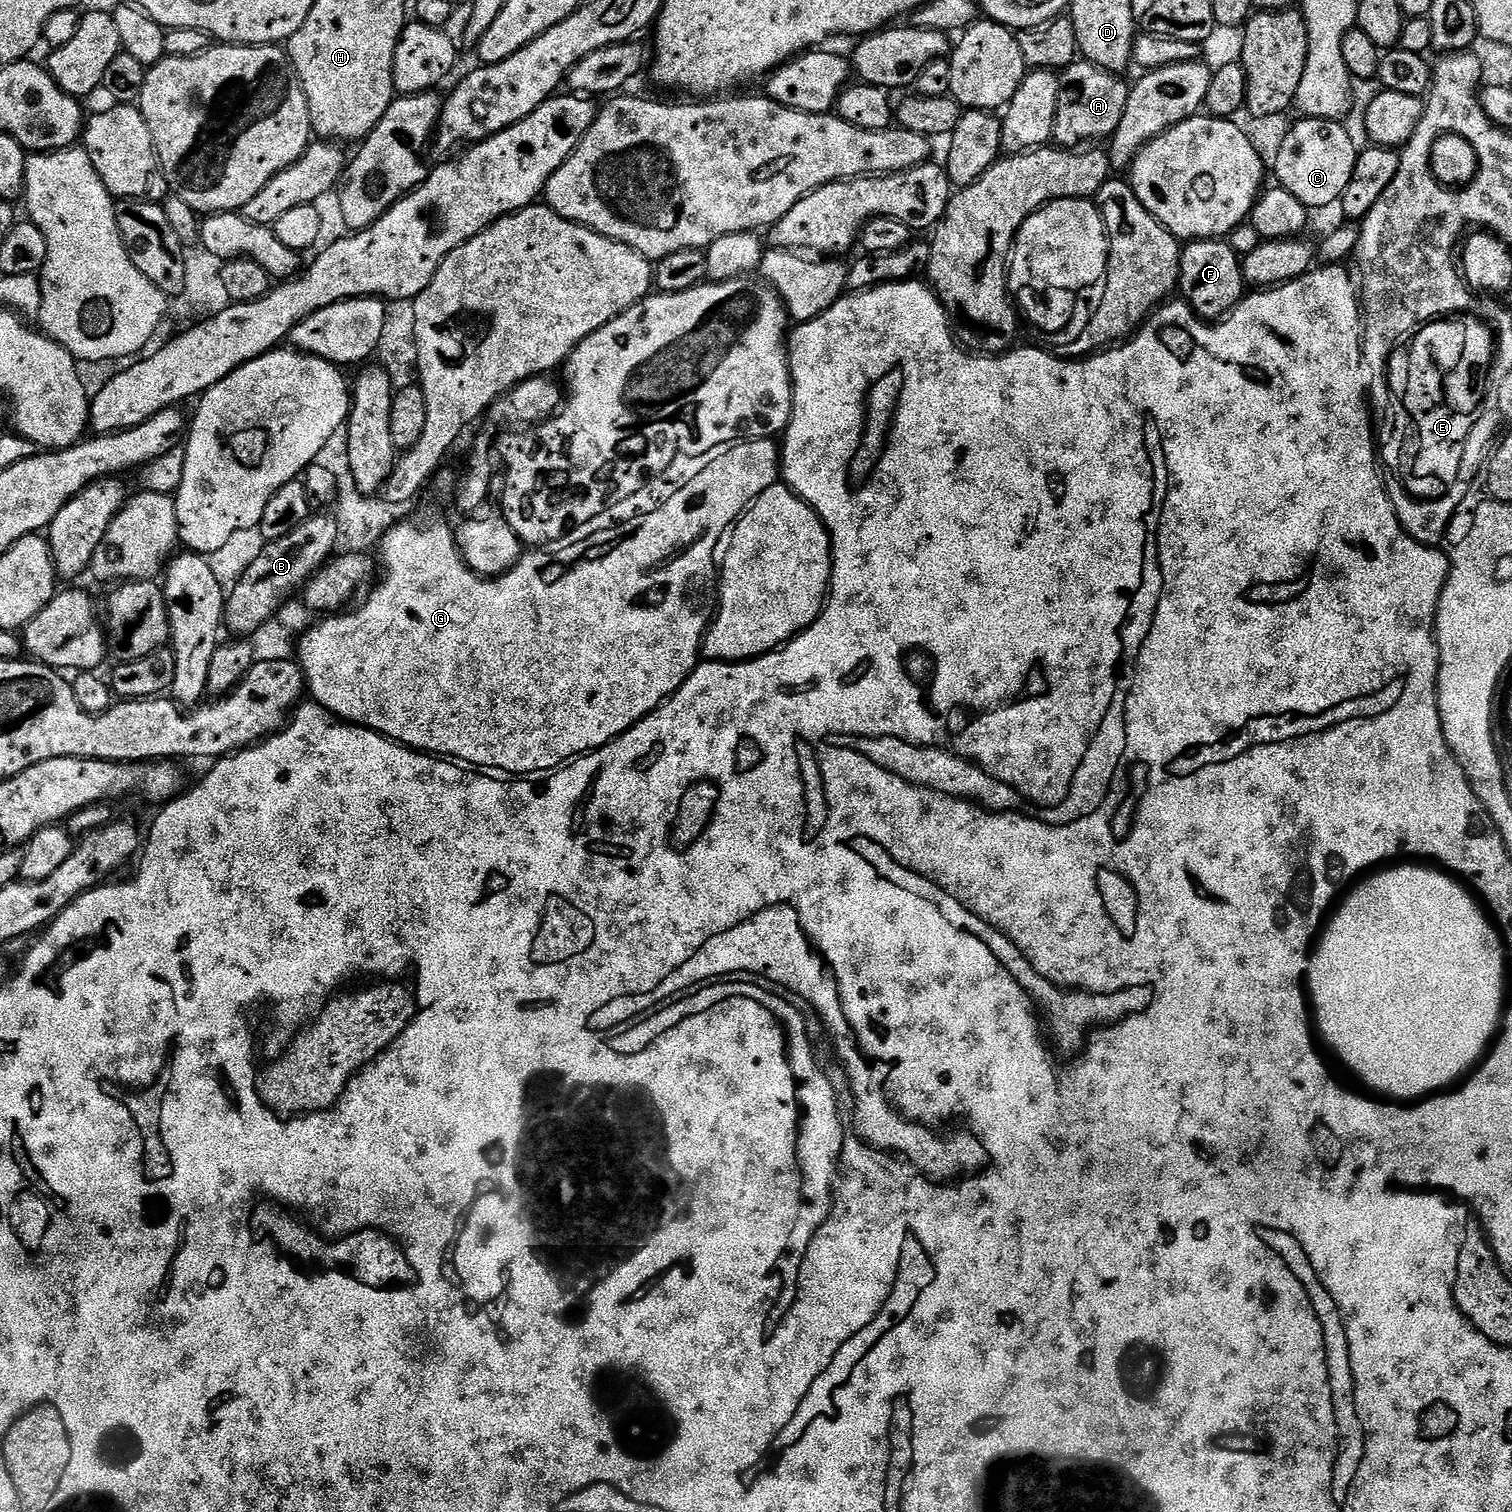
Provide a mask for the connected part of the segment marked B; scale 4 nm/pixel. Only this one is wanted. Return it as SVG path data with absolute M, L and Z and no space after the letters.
M335 513L309 515L306 522L280 539L267 541L248 564L240 581L227 593L223 623L240 638L251 637L266 620L322 568L338 546L338 524Z

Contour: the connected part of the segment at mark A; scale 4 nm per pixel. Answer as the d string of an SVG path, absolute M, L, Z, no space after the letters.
M1083 58L1068 65L1059 73L1059 77L1060 89L1052 140L1057 145L1075 149L1085 142L1100 142L1103 136L1104 139L1111 137L1118 122L1122 122L1122 110L1126 110L1129 85L1123 84L1120 81L1123 79L1117 73L1108 72Z

